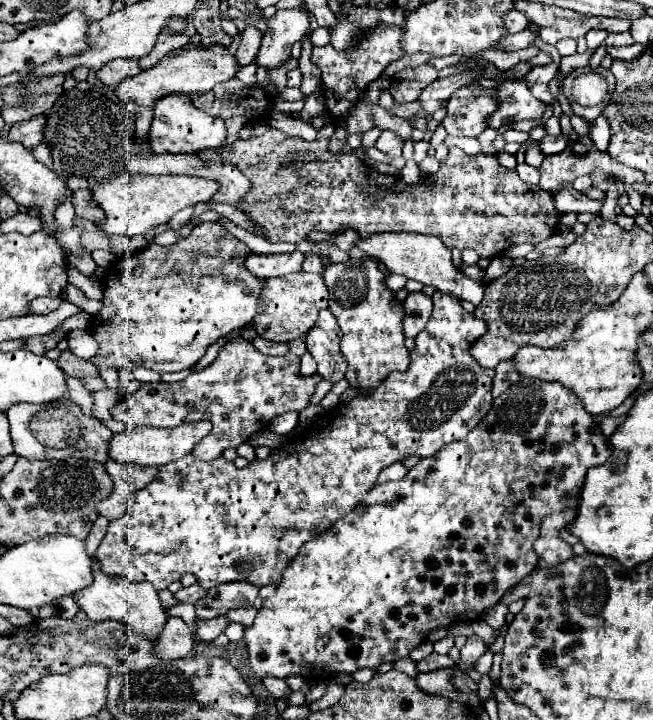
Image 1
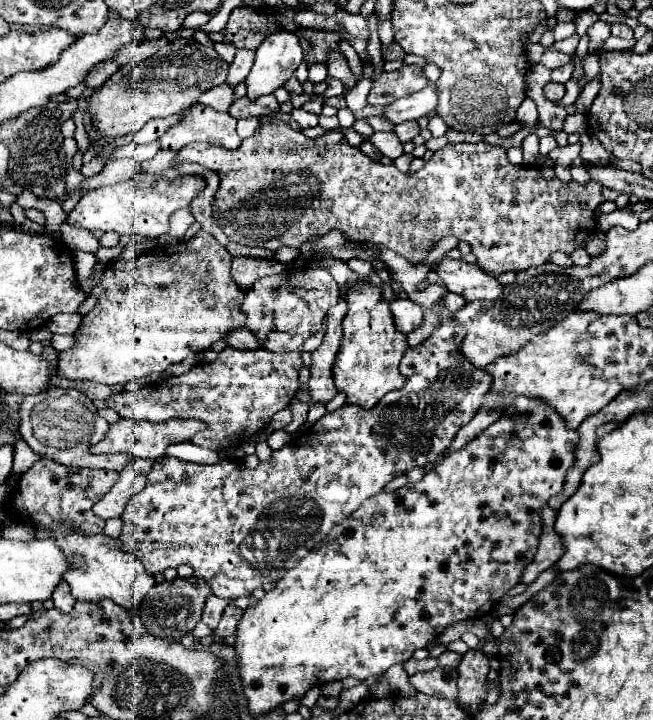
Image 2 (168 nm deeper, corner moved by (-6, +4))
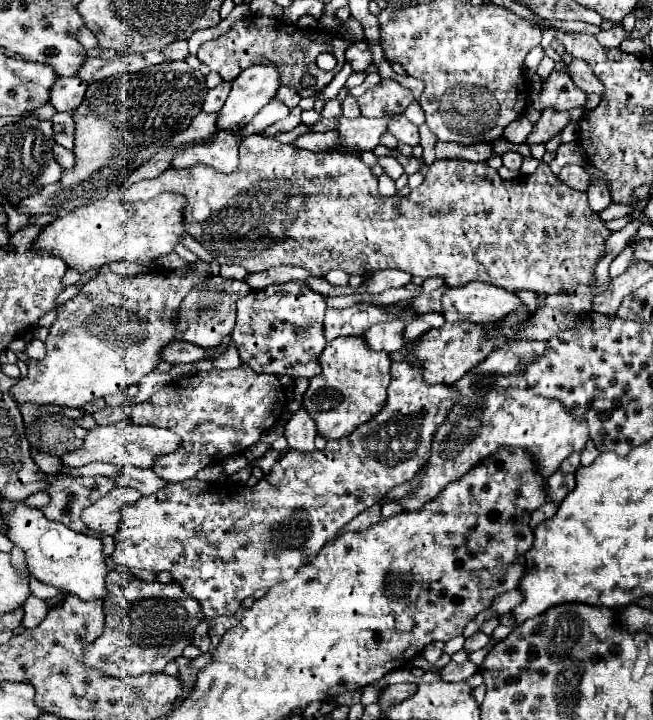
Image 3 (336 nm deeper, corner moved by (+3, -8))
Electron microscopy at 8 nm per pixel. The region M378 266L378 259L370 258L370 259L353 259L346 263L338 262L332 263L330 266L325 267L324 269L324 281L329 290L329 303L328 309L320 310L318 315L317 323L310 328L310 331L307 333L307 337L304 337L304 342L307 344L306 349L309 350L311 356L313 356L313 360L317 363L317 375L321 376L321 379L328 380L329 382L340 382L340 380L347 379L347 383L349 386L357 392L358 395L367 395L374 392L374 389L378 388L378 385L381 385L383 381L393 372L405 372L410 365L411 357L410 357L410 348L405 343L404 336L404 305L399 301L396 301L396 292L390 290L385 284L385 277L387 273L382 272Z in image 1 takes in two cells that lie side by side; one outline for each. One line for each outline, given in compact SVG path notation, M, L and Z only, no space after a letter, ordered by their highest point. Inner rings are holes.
M353 259L346 263L332 263L324 269L324 281L329 290L328 310L335 316L341 329L342 339L340 352L346 360L345 379L358 395L374 392L393 372L405 372L410 365L410 348L405 343L404 336L404 305L396 301L396 292L385 284L387 273L378 266L378 259Z
M328 309L320 310L317 323L310 328L304 342L317 363L317 375L329 382L345 379L346 360L340 352L341 329Z

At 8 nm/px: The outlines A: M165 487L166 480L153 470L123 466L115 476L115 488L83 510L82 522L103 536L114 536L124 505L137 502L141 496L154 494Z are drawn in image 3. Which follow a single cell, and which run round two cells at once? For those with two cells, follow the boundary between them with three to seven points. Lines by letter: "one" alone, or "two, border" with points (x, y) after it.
A: two, border (115, 486), (130, 486), (137, 489), (142, 495)

